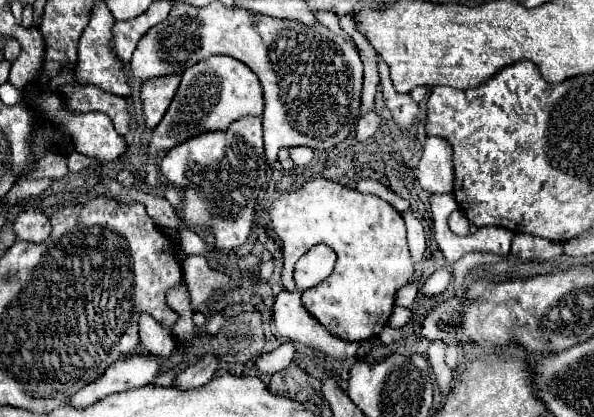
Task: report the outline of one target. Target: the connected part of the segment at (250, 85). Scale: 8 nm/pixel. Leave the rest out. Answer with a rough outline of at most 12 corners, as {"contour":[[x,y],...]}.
{"contour":[[230,56],[184,70],[148,144],[156,160],[242,116],[262,116],[262,84]]}

